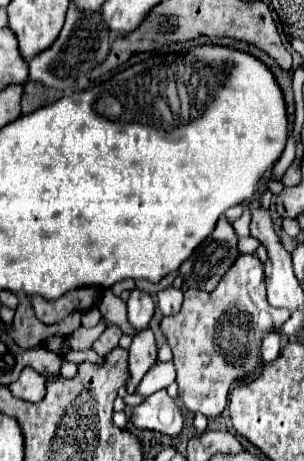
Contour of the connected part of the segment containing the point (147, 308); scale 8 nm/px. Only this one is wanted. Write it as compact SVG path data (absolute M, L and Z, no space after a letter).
M135 288L127 300L127 310L129 310L131 326L137 330L145 330L153 318L153 312L155 312L151 294Z

